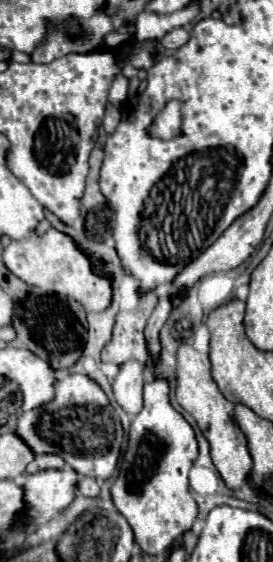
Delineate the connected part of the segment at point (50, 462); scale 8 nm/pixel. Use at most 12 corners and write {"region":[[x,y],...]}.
{"region":[[34,456],[26,472],[58,468],[58,456]]}

